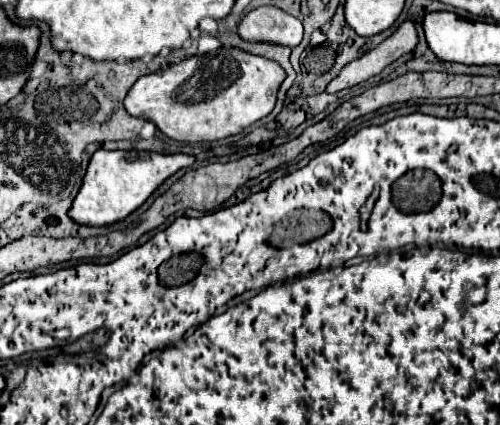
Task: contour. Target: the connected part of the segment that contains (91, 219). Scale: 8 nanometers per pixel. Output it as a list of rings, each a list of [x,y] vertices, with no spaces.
[[[96,151],[90,159],[84,183],[80,187],[80,193],[76,195],[70,217],[80,225],[110,225],[124,217],[128,217],[132,211],[136,211],[156,189],[162,185],[170,175],[174,175],[178,169],[192,167],[196,157],[176,153],[176,155],[162,155],[154,151]]]

